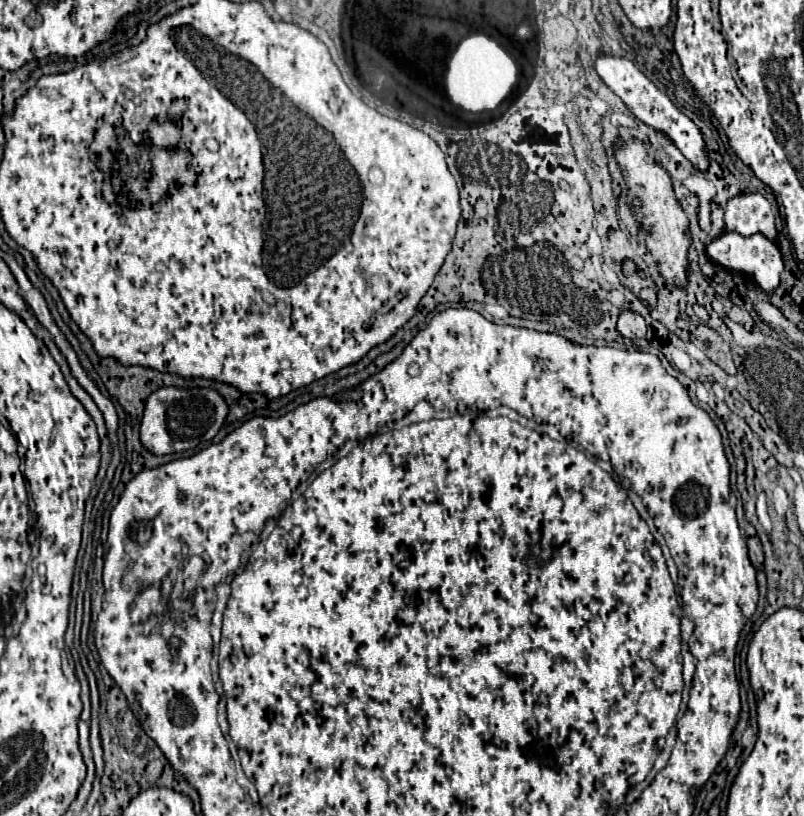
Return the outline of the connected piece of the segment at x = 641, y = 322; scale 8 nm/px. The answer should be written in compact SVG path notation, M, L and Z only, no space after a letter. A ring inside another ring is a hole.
M623 310L617 318L617 332L623 336L623 338L643 338L645 332L647 332L647 326L645 326L645 318L637 312L631 312L631 310Z

